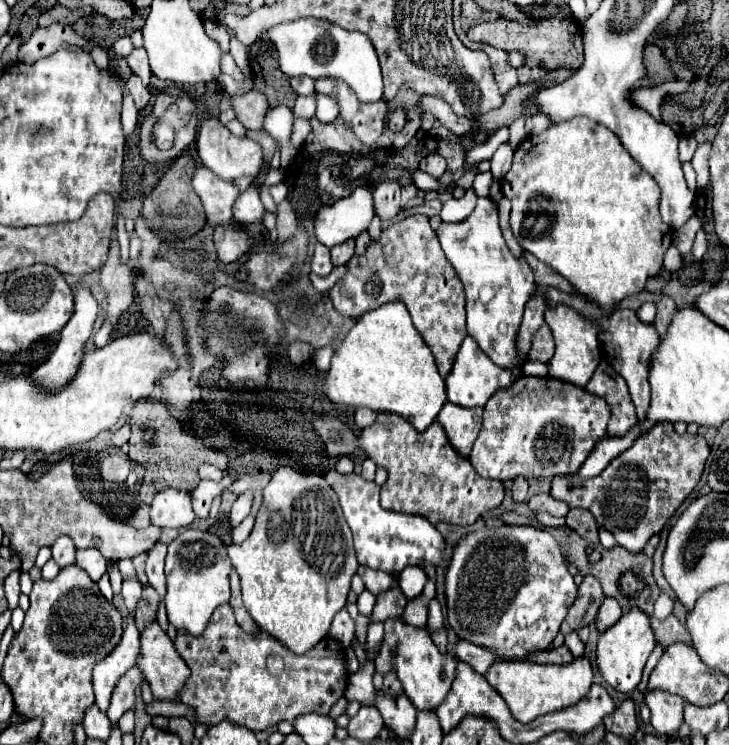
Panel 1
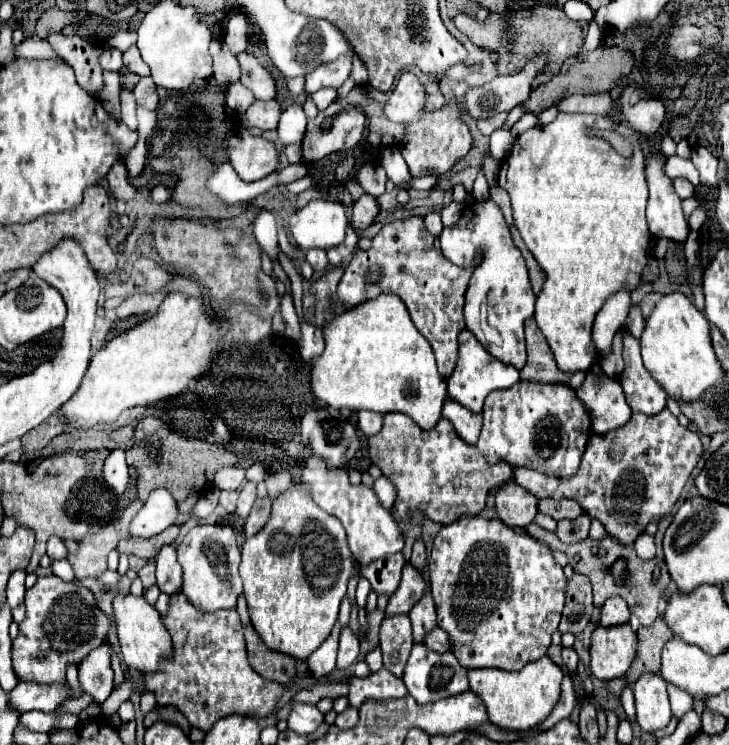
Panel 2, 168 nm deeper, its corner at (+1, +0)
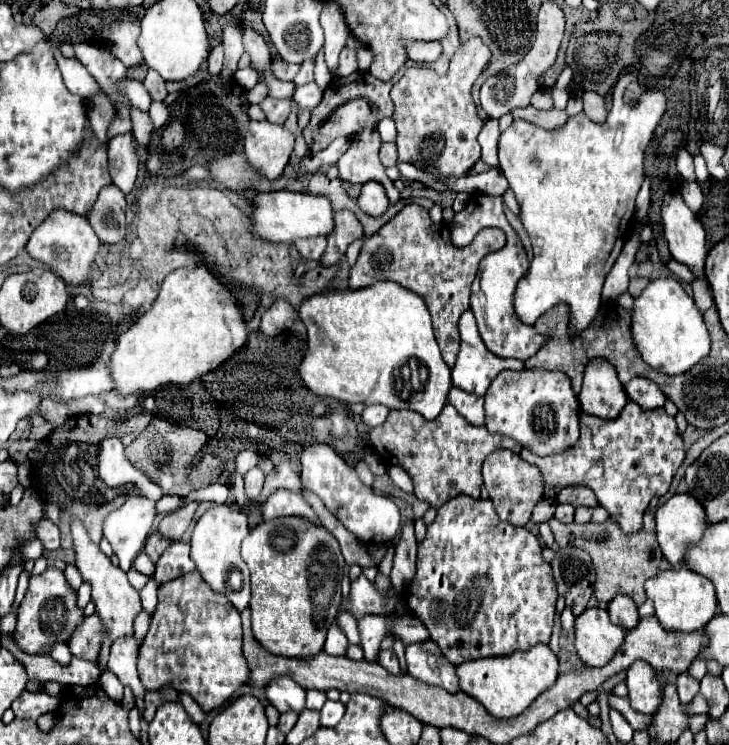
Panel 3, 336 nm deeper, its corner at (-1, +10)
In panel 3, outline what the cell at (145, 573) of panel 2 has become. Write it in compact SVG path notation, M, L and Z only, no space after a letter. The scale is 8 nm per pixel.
M153 531L153 533L149 535L143 551L149 555L149 559L151 559L153 563L157 563L159 557L163 555L163 551L165 551L167 547L169 547L169 541L167 541L167 539L161 539L161 537L157 535L157 531Z

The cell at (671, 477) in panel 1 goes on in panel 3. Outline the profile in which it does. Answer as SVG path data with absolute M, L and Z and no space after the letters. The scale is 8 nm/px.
M629 401L619 417L611 421L581 413L581 437L577 445L565 453L539 457L529 449L521 451L525 461L539 467L545 479L545 499L555 499L567 485L587 485L593 489L599 505L621 525L623 533L637 533L643 529L643 513L649 501L669 491L685 455L685 443L675 417L665 413L663 407L653 411L641 409L635 401Z

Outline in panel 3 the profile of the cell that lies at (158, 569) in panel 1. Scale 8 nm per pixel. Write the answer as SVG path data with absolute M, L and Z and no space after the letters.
M173 541L157 561L153 581L163 585L165 581L173 581L189 571L195 571L195 563L189 557L189 545L183 541Z

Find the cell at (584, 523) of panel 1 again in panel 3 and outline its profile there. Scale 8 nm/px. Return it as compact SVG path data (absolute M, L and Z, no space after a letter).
M557 505L557 511L555 511L557 521L573 523L573 517L575 517L575 507L573 505Z

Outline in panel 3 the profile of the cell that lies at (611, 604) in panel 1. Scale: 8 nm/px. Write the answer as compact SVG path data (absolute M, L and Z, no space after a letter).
M623 593L613 597L607 611L609 611L611 621L625 627L625 629L633 629L633 625L637 625L637 621L639 621L639 613L637 613L637 607L635 607L633 599L625 597Z

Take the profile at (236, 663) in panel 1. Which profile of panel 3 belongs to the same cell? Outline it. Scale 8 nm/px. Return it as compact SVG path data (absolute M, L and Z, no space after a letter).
M197 571L161 585L149 633L139 647L137 671L145 689L173 687L191 695L205 713L223 707L249 679L241 633L239 611L229 605L225 595L211 591Z

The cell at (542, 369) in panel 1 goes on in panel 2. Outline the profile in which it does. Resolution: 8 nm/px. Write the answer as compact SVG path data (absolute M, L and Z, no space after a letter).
M491 199L483 203L469 203L463 207L461 219L453 227L445 227L439 239L443 255L459 267L473 265L475 253L483 251L485 257L475 267L465 295L467 329L481 341L481 345L495 359L513 365L515 369L523 369L527 363L523 325L529 317L533 317L535 293L531 289L521 251L515 247L511 239L501 209Z

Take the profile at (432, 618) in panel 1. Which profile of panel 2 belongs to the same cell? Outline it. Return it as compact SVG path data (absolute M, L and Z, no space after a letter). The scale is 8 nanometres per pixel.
M405 563L403 575L401 575L401 583L399 583L397 591L391 595L389 605L385 609L385 615L409 613L411 607L421 599L421 595L425 591L425 585L427 583L423 581L421 573L411 563Z

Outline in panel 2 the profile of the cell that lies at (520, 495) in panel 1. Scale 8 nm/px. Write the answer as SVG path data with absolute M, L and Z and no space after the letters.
M505 483L495 493L495 509L499 519L509 527L525 529L529 523L533 523L537 509L537 497L527 491L525 487L513 483Z

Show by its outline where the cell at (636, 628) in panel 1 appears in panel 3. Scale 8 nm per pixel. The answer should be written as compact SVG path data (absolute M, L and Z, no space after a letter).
M589 607L575 619L575 649L589 667L603 667L625 641L625 629L609 623L603 607Z

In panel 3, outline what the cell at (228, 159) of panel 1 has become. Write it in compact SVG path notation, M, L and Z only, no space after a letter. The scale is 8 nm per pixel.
M251 121L245 135L245 159L253 173L265 179L277 179L293 151L295 137L281 125L269 121Z

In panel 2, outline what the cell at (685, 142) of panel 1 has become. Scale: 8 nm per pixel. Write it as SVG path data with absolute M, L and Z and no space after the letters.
M677 155L669 157L665 165L665 174L671 179L675 177L687 177L693 185L699 185L699 171L689 159L681 159Z

